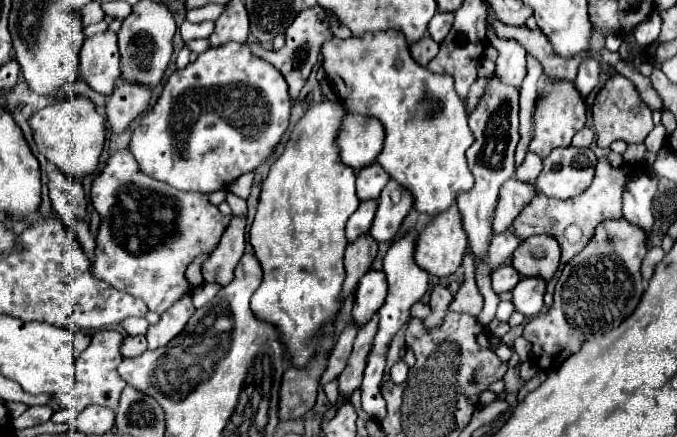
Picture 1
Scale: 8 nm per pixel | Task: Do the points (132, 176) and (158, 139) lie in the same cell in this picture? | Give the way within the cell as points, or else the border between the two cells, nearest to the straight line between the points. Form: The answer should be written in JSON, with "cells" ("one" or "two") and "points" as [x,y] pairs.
{"cells":"two","points":[[129,149],[136,158],[140,171],[143,171],[146,175],[153,177],[155,180],[166,182],[182,191],[209,194]]}

